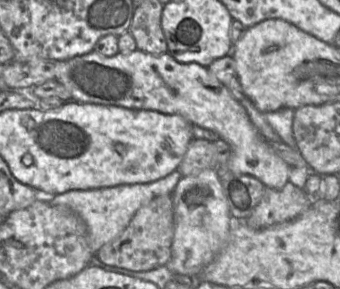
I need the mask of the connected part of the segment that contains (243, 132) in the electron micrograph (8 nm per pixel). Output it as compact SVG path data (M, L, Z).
M136 49L129 53L118 52L114 56L104 56L96 51L92 51L85 55L73 57L68 60L58 61L55 63L55 80L61 83L71 94L71 101L79 103L90 103L99 105L112 105L120 106L129 109L140 109L140 110L155 110L163 114L178 114L183 116L193 125L209 129L219 135L220 139L226 141L231 148L231 156L229 160L229 172L234 174L248 174L256 177L260 180L267 188L282 189L284 185L289 181L289 174L291 166L287 164L282 158L280 158L272 149L270 144L260 135L258 130L251 122L245 108L241 105L240 101L233 97L229 89L222 84L209 70L207 67L202 66L198 63L180 63L169 53L165 52L159 55L150 54L141 50Z

